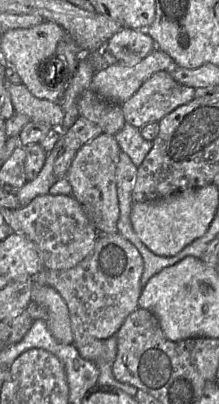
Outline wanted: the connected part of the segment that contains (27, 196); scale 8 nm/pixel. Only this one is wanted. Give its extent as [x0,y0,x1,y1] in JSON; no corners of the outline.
[16,137,61,206]

